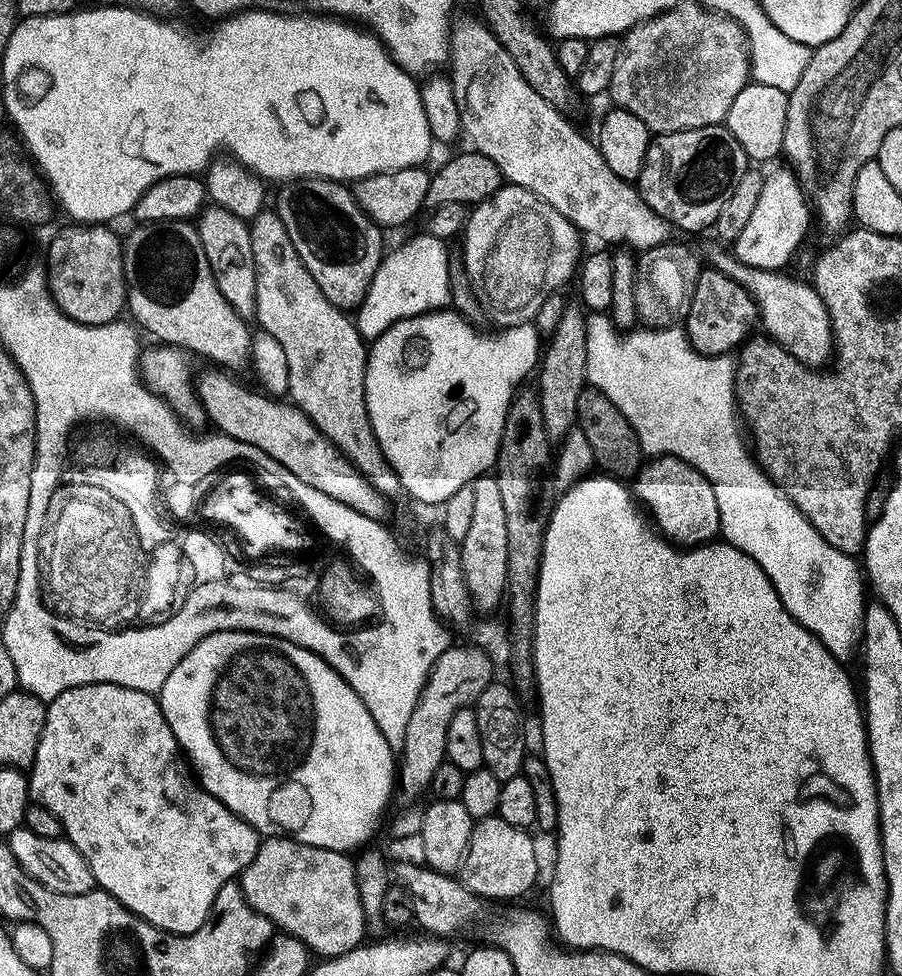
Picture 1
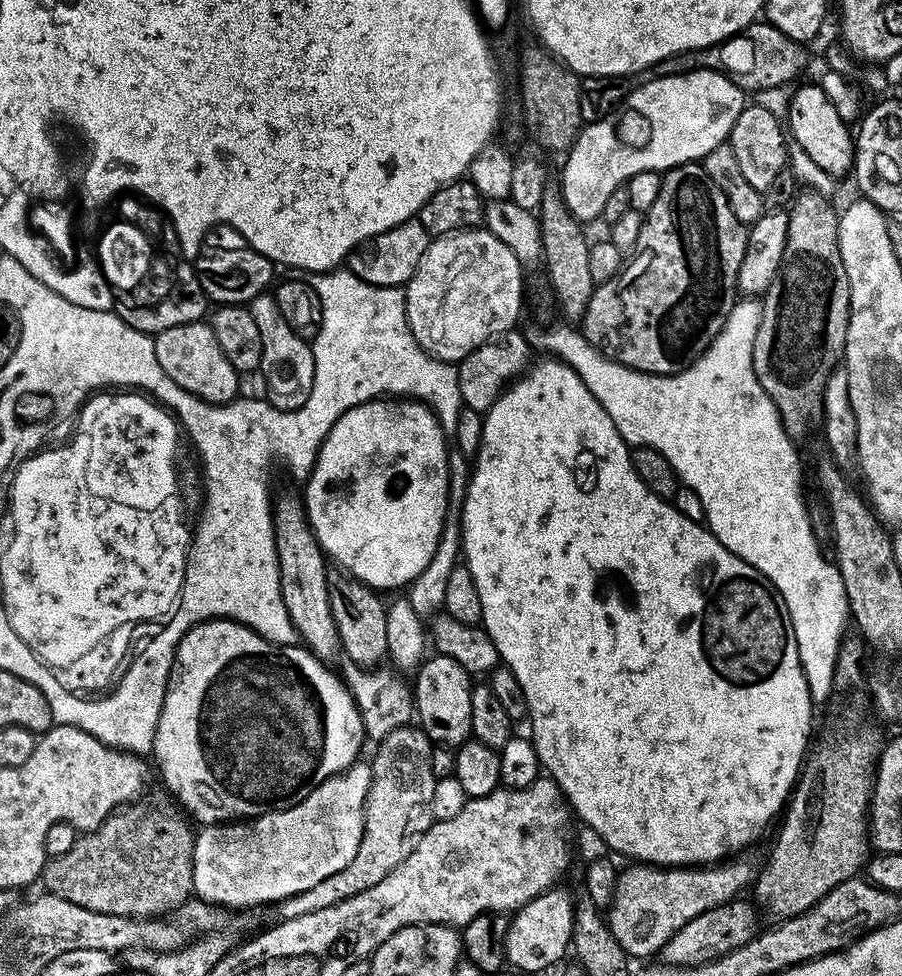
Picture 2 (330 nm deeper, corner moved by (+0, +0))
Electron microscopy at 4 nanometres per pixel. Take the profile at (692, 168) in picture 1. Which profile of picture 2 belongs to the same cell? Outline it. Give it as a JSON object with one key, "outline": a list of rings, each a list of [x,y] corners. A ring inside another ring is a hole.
{"outline":[[[700,162],[679,164],[676,168],[669,168],[667,172],[663,173],[662,190],[658,190],[658,198],[654,201],[654,206],[650,206],[650,210],[643,213],[643,218],[642,230],[638,234],[638,242],[631,253],[630,259],[620,269],[620,275],[616,277],[614,287],[610,290],[607,284],[595,285],[582,317],[582,331],[585,338],[590,342],[590,346],[594,346],[610,360],[617,360],[619,364],[624,364],[628,368],[646,374],[673,376],[682,370],[686,370],[711,346],[714,338],[718,338],[718,334],[724,329],[726,318],[730,318],[730,310],[736,305],[738,299],[736,290],[738,270],[742,267],[742,254],[746,254],[748,228],[739,224],[734,218],[734,210],[730,210],[730,202],[726,202],[726,194],[722,194],[722,190],[718,190],[718,186],[706,174],[704,165]]]}

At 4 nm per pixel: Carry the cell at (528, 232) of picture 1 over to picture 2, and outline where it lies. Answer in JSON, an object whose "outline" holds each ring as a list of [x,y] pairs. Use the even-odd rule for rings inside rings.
{"outline":[[[487,227],[429,239],[418,270],[403,289],[406,318],[418,346],[439,360],[459,362],[478,346],[513,331],[520,303],[526,300],[523,274],[514,250],[498,242]]]}

